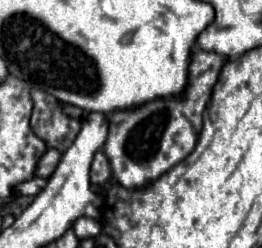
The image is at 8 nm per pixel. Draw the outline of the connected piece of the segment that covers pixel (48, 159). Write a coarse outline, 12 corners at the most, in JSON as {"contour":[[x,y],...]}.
{"contour":[[48,150],[38,162],[38,172],[54,172],[60,152]]}

